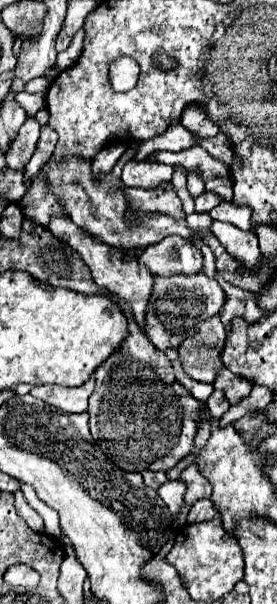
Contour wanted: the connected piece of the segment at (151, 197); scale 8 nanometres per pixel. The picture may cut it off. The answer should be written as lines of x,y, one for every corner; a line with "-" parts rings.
161,183
153,191
143,191
141,188
125,188
123,195
129,203
125,211
125,221
133,225
141,225
147,215
169,215
171,219
185,219
185,213
181,209
181,201
177,193
173,191
171,183

